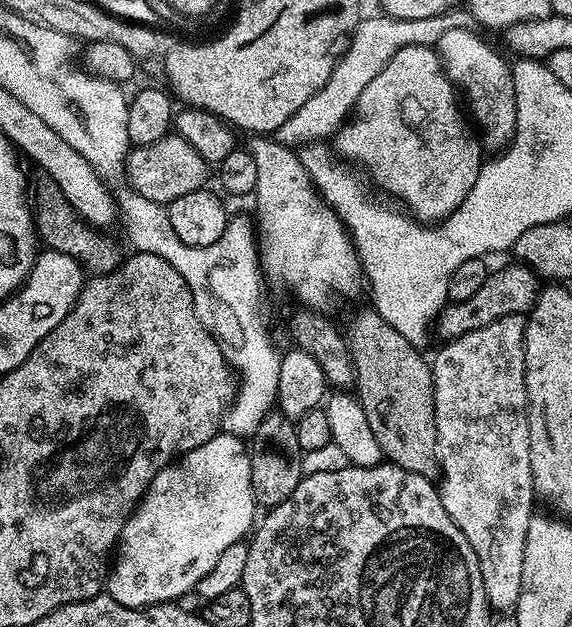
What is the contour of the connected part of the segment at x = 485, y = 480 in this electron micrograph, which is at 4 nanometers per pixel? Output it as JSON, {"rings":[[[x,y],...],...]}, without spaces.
{"rings":[[[514,313],[513,315],[505,315],[505,319],[497,319],[493,323],[489,323],[489,327],[481,327],[477,331],[469,331],[465,335],[461,335],[457,339],[446,342],[442,346],[443,350],[436,355],[435,361],[431,365],[431,376],[435,379],[435,447],[437,450],[437,469],[443,473],[443,482],[438,482],[437,488],[439,498],[445,507],[445,511],[449,511],[449,519],[453,519],[453,523],[457,523],[457,527],[465,535],[465,539],[469,539],[469,547],[473,547],[473,551],[479,560],[481,567],[481,575],[485,583],[485,595],[487,596],[487,604],[492,610],[505,609],[501,611],[514,610],[518,603],[518,596],[521,595],[522,587],[522,564],[525,560],[525,543],[526,532],[529,530],[529,521],[537,502],[537,490],[535,480],[533,479],[533,467],[529,459],[529,423],[527,422],[527,388],[525,387],[525,327],[527,326],[527,318],[522,313]]]}

